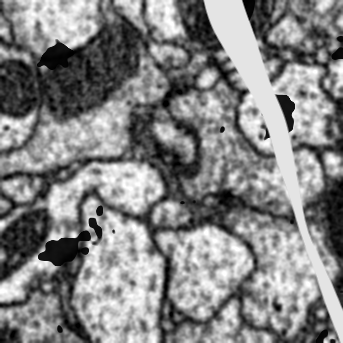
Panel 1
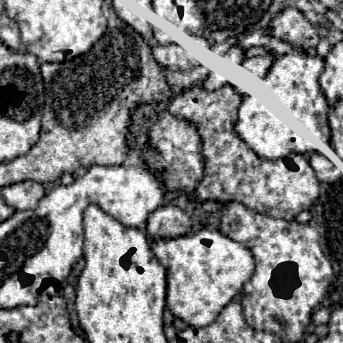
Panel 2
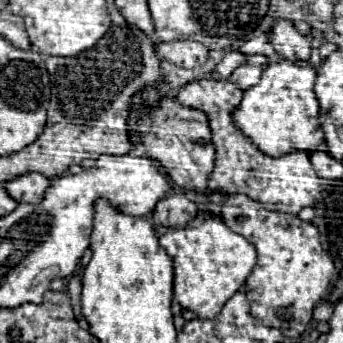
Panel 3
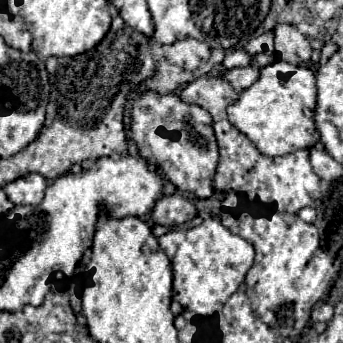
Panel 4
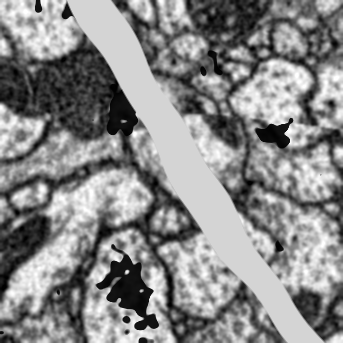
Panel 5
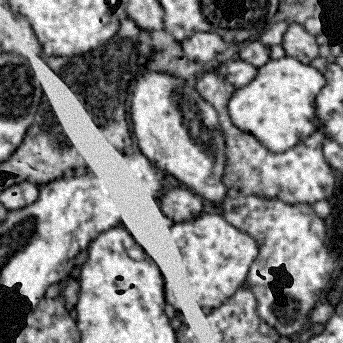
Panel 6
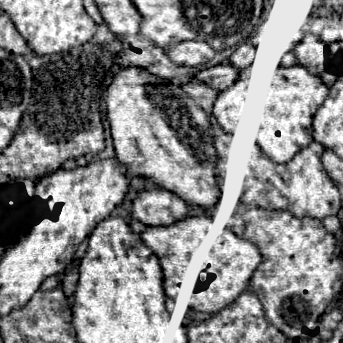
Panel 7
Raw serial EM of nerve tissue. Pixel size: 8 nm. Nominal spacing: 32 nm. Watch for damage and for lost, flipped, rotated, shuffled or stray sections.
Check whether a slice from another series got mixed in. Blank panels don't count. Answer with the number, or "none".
none

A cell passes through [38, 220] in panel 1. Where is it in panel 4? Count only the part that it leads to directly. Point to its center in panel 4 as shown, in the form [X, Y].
[44, 242]

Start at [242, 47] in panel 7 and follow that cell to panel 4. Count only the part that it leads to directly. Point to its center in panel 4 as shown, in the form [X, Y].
[237, 58]

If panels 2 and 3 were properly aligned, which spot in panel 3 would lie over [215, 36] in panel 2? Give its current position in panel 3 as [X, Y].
[211, 42]

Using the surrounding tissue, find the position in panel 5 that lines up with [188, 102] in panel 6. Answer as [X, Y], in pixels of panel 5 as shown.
[187, 95]

